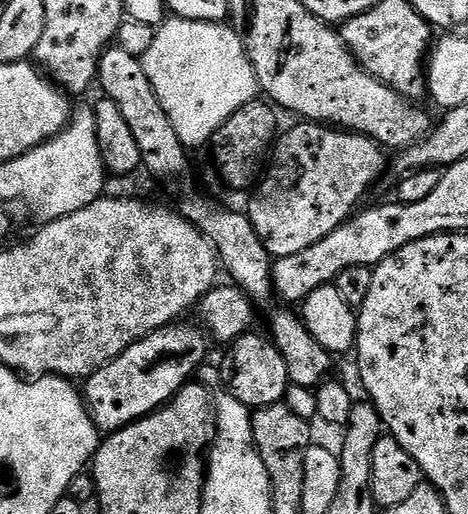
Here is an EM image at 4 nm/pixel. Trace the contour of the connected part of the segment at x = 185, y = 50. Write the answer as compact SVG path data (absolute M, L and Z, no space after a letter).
M166 18L156 28L157 36L150 41L145 55L140 56L143 73L147 75L147 81L151 83L151 89L163 113L167 115L167 121L171 121L171 129L175 129L179 141L189 149L199 146L200 143L208 144L216 131L241 106L252 103L259 95L257 78L249 58L245 55L242 36L225 26L224 22L200 23L190 19Z

